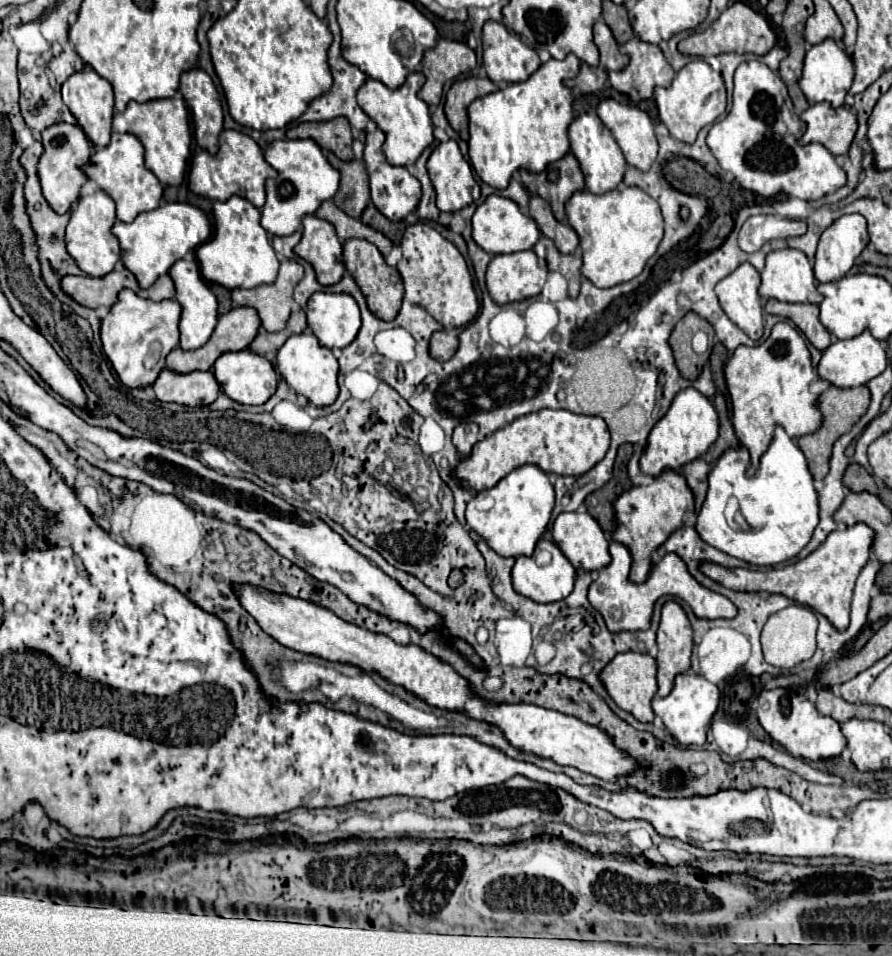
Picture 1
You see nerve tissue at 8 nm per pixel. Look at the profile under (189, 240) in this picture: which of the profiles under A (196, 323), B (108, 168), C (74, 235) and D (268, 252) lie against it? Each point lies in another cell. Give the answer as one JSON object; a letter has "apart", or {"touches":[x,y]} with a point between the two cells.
{"A":{"touches":[176,261]},"B":{"touches":[140,213]},"C":{"touches":[117,240]},"D":{"touches":[203,242]}}

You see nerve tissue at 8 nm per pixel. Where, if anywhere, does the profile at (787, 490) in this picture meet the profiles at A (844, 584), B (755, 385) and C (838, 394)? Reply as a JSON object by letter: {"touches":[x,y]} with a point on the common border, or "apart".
{"A":{"touches":[773,566]},"B":{"touches":[771,440]},"C":{"touches":[806,461]}}

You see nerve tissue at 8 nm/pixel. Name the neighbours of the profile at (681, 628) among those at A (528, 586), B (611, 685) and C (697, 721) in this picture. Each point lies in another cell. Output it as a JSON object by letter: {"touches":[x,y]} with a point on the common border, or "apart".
{"A":"apart","B":{"touches":[656,673]},"C":{"touches":[673,683]}}

